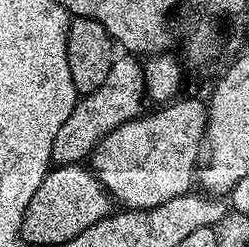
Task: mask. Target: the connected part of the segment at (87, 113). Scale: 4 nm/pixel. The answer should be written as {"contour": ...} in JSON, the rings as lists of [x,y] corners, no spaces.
{"contour":[[[128,52],[114,57],[111,72],[107,72],[107,80],[103,80],[103,84],[99,84],[95,92],[78,97],[71,116],[67,116],[67,124],[59,128],[53,145],[53,162],[58,166],[84,163],[92,155],[93,149],[97,147],[104,134],[142,113],[141,101],[144,103],[146,98],[142,63]]]}

